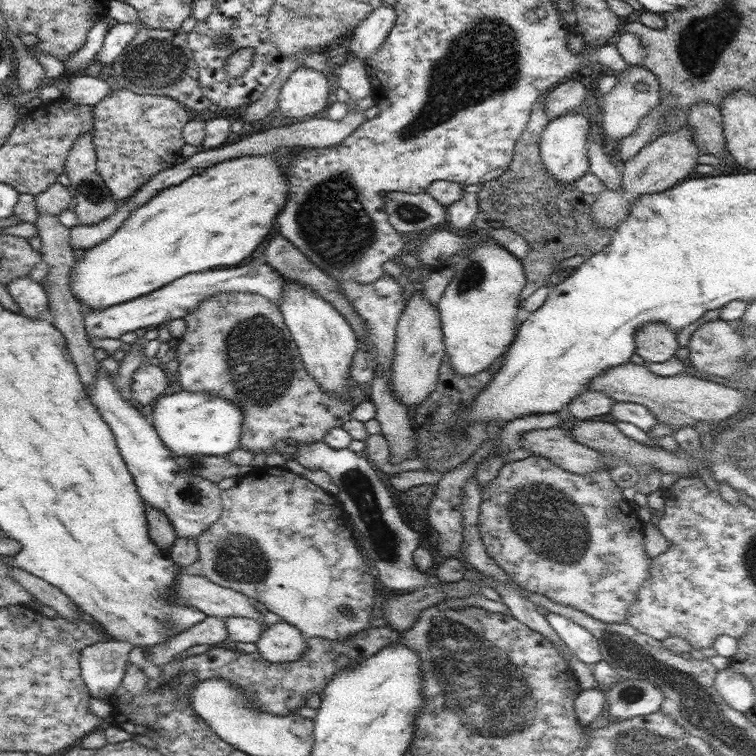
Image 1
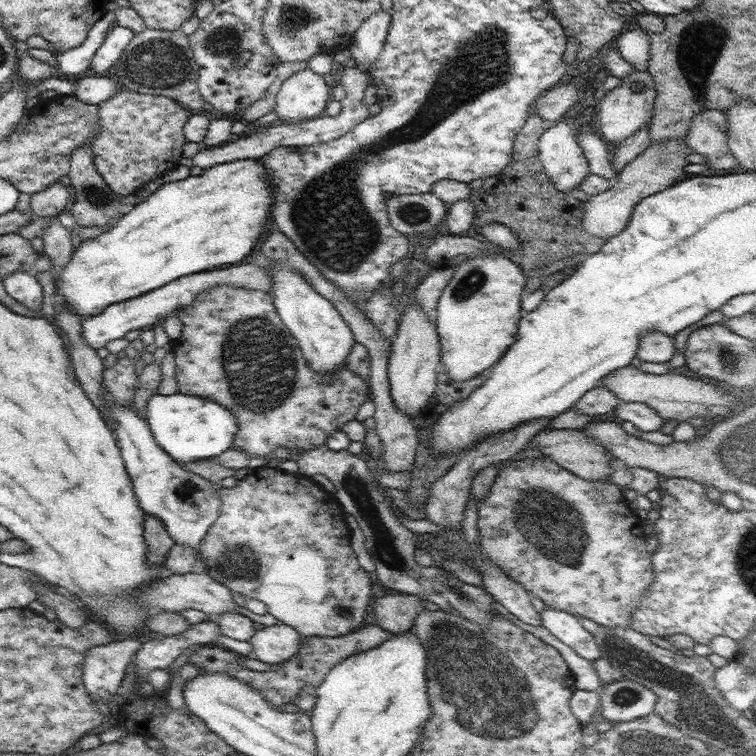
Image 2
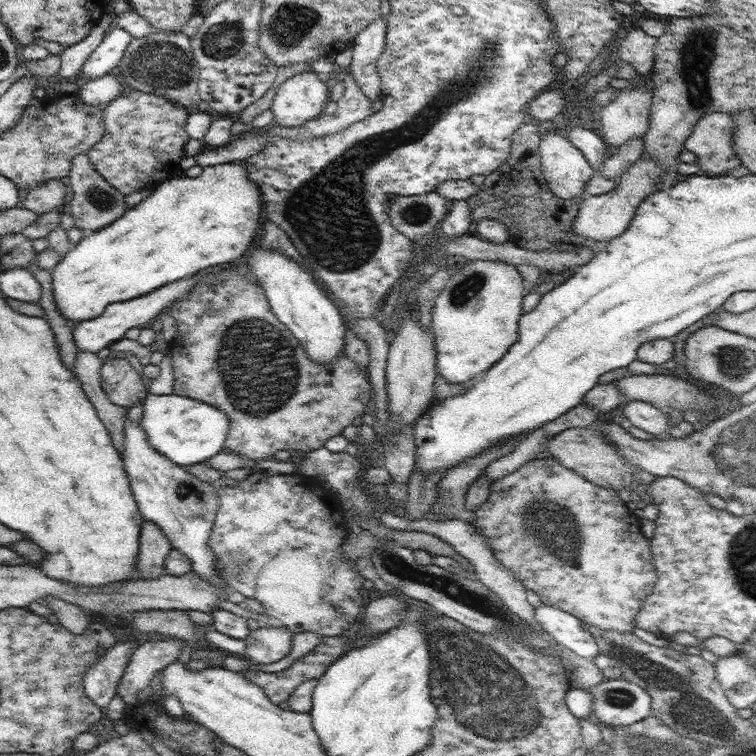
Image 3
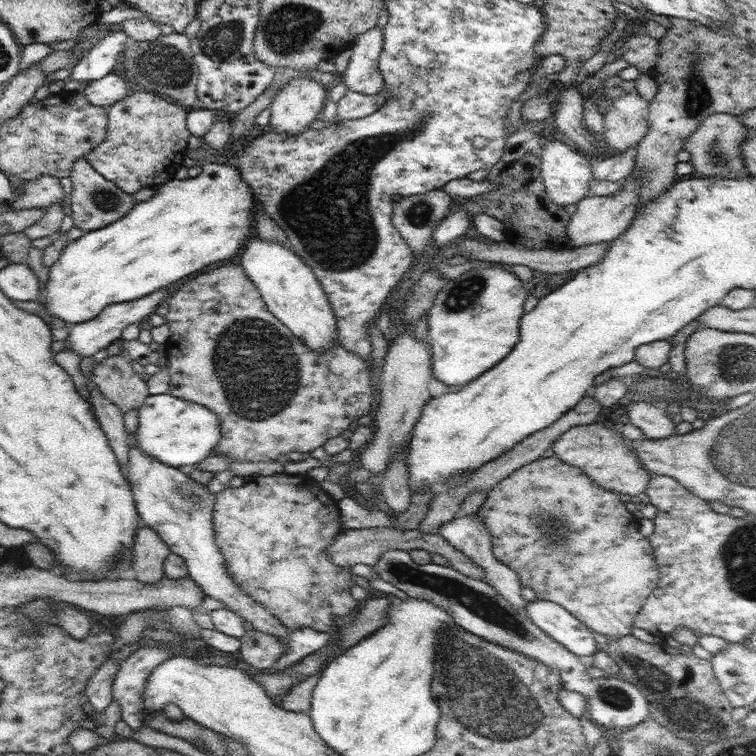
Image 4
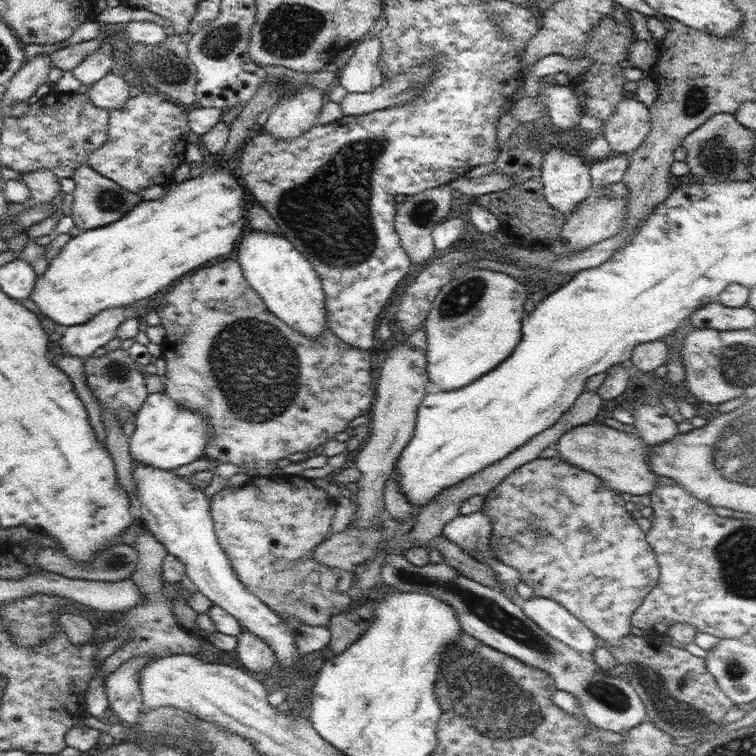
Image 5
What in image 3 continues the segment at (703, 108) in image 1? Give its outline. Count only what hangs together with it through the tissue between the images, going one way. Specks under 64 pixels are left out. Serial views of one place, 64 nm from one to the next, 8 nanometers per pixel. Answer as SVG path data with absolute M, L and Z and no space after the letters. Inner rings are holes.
M724 112L704 116L695 125L684 149L696 155L701 174L728 176L743 166L734 149L736 128L735 118Z

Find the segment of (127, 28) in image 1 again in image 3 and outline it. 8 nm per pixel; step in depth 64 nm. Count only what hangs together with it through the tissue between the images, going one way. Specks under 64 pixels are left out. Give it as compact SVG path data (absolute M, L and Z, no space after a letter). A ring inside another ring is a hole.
M113 25L104 35L100 46L90 54L82 64L73 80L85 81L102 78L117 71L117 66L124 56L126 47L133 38L123 28Z

